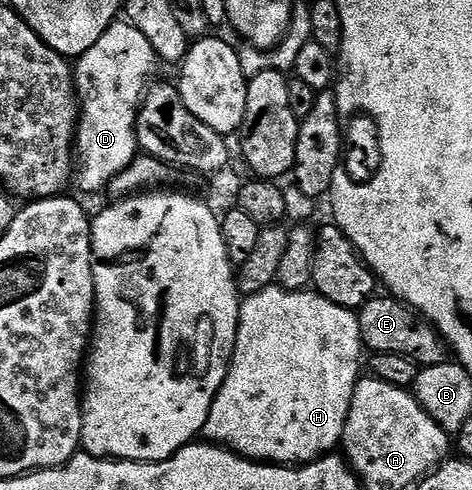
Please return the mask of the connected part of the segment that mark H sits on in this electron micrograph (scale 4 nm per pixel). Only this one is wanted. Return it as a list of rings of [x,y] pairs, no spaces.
[[[272,285],[261,293],[246,296],[239,309],[239,328],[237,329],[235,348],[231,354],[231,364],[227,370],[225,381],[209,409],[209,417],[201,432],[202,438],[208,443],[226,447],[228,451],[233,451],[245,459],[254,459],[257,463],[302,465],[311,463],[315,459],[322,459],[324,455],[332,454],[343,442],[343,430],[345,421],[349,417],[349,405],[353,401],[355,385],[361,378],[359,358],[362,355],[365,355],[365,348],[359,328],[359,316],[352,308],[333,305],[333,301],[329,301],[314,289],[286,291],[281,286]]]

